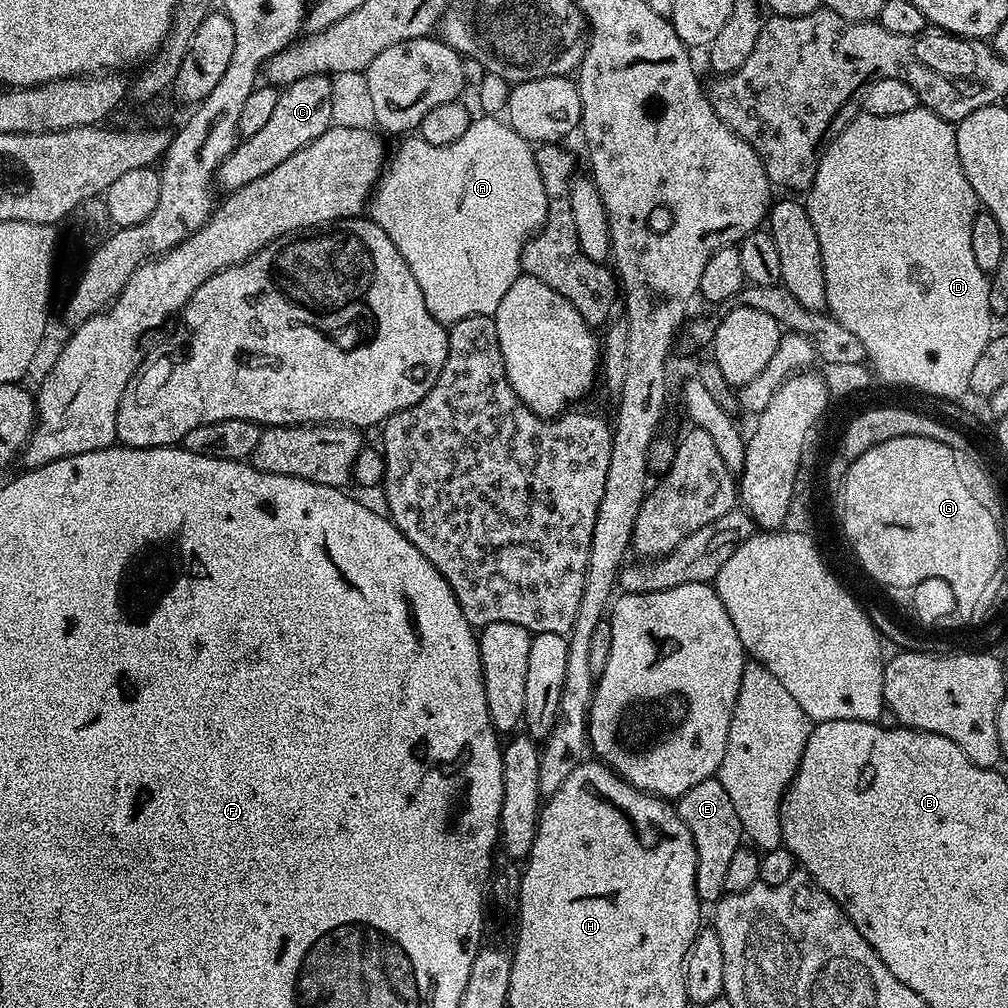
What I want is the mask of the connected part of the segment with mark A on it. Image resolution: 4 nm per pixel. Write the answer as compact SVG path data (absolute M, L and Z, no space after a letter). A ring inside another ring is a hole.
M484 114L473 119L466 134L462 134L462 138L458 138L458 142L450 142L450 146L430 146L430 142L426 142L418 134L406 137L397 146L396 153L393 156L391 153L387 157L384 171L381 172L380 179L376 181L376 187L372 189L370 218L378 227L386 230L386 238L390 238L390 242L394 242L394 246L398 246L398 254L402 254L406 266L410 266L410 274L414 274L414 282L418 282L418 286L426 298L426 310L430 310L430 314L434 314L434 318L440 324L451 326L462 318L471 316L495 317L498 302L502 302L506 290L510 290L510 286L514 286L516 279L522 275L520 255L524 244L544 227L544 222L550 215L548 200L550 201L550 193L542 182L542 174L538 170L533 145L529 144L527 140L523 140L503 119L497 118L495 115Z

